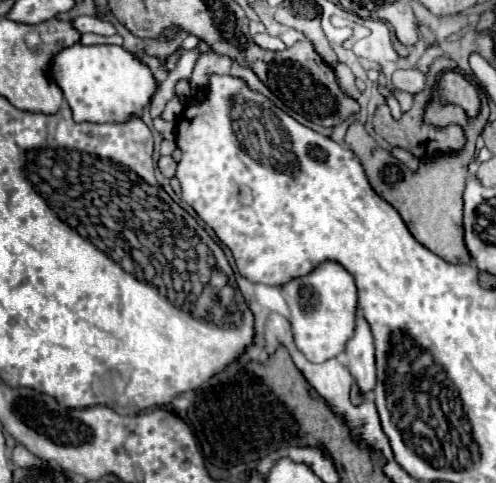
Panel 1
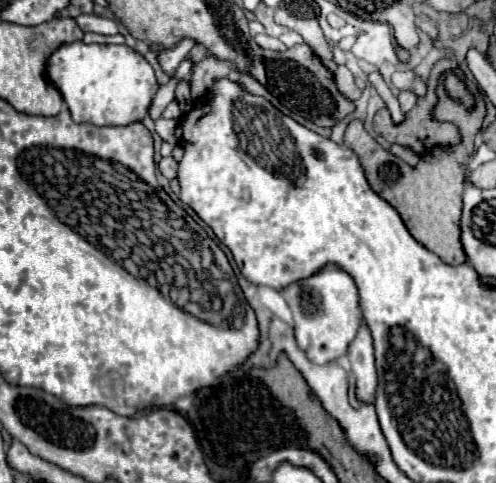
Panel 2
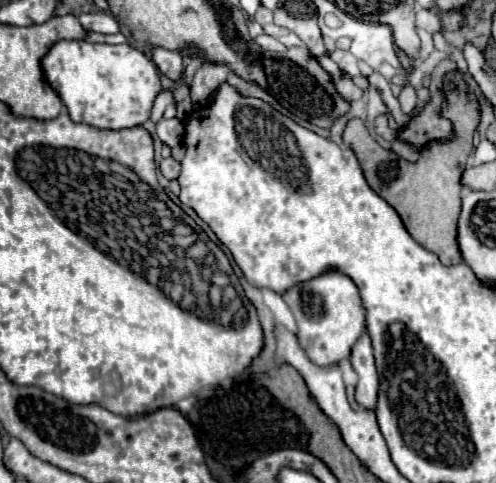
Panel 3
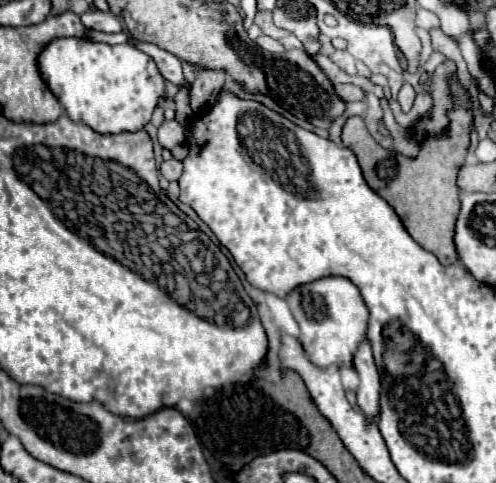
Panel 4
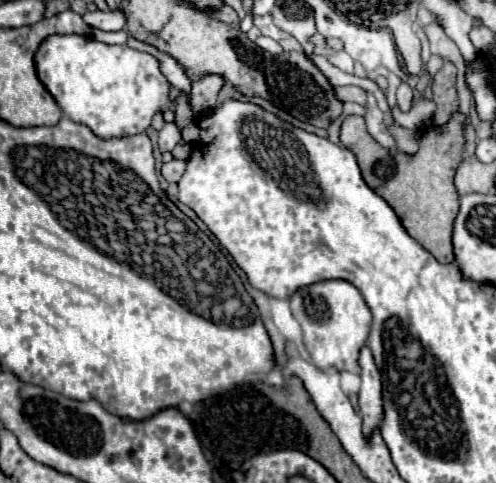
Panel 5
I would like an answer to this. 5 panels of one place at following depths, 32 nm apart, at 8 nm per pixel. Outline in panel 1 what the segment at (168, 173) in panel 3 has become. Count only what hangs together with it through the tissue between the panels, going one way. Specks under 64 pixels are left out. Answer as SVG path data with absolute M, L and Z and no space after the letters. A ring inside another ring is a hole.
M162 156L158 162L158 168L166 178L174 178L176 174L176 162L172 160L172 156Z

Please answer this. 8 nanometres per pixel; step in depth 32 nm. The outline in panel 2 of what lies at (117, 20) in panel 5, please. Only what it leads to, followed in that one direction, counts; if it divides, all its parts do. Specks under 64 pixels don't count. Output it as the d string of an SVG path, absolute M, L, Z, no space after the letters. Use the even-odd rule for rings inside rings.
M80 14L76 18L78 26L84 32L98 32L98 34L116 34L118 32L118 24L102 14Z

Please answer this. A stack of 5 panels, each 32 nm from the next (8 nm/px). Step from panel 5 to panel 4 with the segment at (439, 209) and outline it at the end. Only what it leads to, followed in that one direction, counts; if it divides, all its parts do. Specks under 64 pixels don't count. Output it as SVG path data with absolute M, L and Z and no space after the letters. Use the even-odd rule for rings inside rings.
M456 98L454 118L450 120L448 130L440 136L428 136L428 140L422 140L418 158L406 158L394 150L382 148L370 136L360 116L348 118L342 128L342 142L356 154L368 186L394 208L408 234L446 266L458 260L454 248L454 222L460 210L460 190L456 186L456 174L464 164L464 156L468 150L470 124L472 114L464 108L464 100Z

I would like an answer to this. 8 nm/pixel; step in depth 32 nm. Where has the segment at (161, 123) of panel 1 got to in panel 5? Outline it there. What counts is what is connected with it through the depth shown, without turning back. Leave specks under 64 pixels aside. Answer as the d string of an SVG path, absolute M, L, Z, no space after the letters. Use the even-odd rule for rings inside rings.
M164 124L164 128L158 132L158 148L160 152L172 152L172 148L178 144L178 140L182 138L180 130L176 124Z

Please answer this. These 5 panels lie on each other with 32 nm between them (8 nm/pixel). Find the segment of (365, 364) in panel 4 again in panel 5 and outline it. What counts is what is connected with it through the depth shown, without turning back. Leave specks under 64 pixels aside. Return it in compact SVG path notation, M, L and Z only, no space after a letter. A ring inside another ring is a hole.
M362 348L360 352L360 368L362 368L362 388L360 388L360 412L364 420L364 432L368 428L380 428L384 420L384 404L382 404L382 378L374 364L370 348Z

